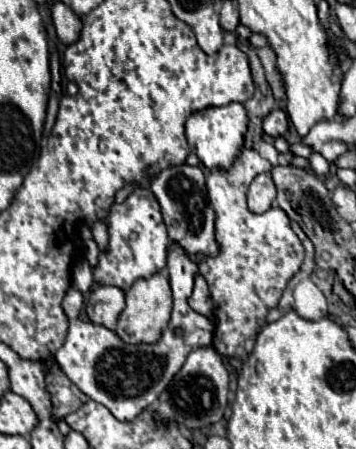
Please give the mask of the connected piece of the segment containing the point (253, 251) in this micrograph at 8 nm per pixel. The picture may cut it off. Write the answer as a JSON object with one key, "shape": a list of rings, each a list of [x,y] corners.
{"shape":[[[241,148],[229,168],[217,168],[207,174],[207,192],[215,210],[215,240],[219,254],[199,266],[199,274],[207,280],[213,312],[217,316],[213,346],[219,356],[245,358],[245,340],[257,334],[267,312],[277,306],[289,278],[297,274],[303,262],[303,246],[289,226],[289,218],[281,208],[253,214],[247,208],[245,194],[253,178],[269,172],[273,164],[253,148]]]}

